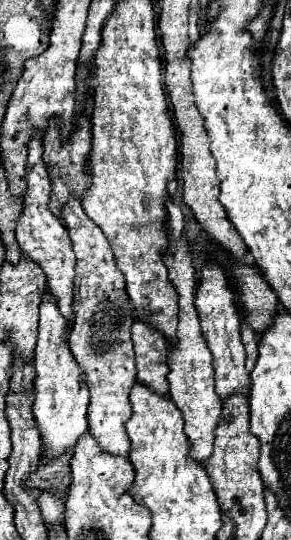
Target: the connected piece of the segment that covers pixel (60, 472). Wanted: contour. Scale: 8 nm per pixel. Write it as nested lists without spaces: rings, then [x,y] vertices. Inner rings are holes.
[[[72,453],[68,455],[62,455],[62,459],[56,459],[54,463],[40,463],[40,467],[32,473],[32,479],[30,479],[30,487],[46,487],[46,489],[66,489],[72,481],[70,477],[70,457]]]

